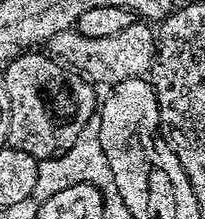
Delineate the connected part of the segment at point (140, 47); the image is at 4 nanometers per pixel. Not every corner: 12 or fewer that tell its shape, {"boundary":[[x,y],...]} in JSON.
{"boundary":[[134,22],[106,38],[69,30],[46,52],[93,85],[151,69],[156,37]]}

